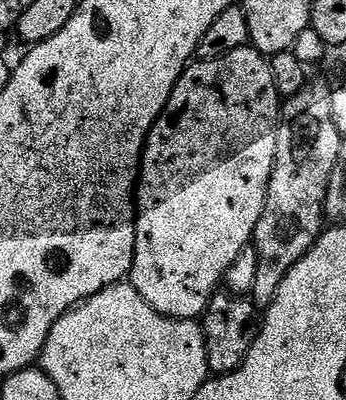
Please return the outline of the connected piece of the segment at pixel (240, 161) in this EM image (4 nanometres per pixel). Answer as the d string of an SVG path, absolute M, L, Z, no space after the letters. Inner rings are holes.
M246 48L229 51L221 59L212 61L196 60L187 66L181 79L173 87L173 95L169 95L169 103L163 108L163 114L155 121L147 143L143 147L139 183L137 186L137 216L135 219L135 254L133 267L129 274L129 284L157 311L166 317L176 317L178 321L190 321L202 318L207 311L207 305L215 296L223 276L239 261L243 252L248 252L255 236L255 228L261 219L261 211L265 211L265 199L269 191L269 179L273 175L275 156L277 155L277 135L279 134L279 118L281 116L281 98L273 83L271 62L258 53L256 49Z

